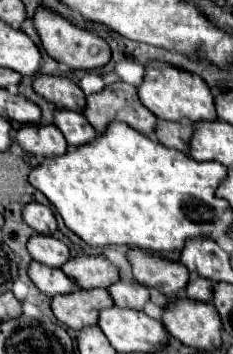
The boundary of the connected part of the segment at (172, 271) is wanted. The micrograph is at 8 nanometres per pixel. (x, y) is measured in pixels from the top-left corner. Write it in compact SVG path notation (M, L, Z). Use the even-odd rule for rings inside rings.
M128 249L126 259L138 283L156 287L158 291L170 297L186 289L188 269L182 263L164 259L160 255L150 255L140 249Z

